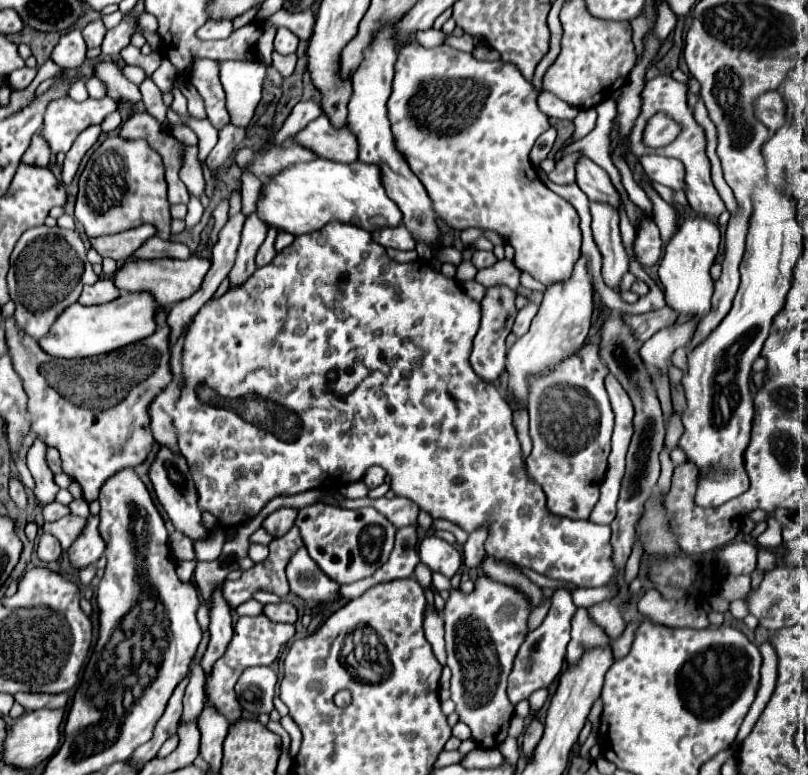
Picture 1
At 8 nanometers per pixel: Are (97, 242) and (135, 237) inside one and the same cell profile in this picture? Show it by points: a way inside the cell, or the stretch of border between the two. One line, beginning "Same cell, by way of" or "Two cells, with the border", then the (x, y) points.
Same cell, by way of (116, 240)

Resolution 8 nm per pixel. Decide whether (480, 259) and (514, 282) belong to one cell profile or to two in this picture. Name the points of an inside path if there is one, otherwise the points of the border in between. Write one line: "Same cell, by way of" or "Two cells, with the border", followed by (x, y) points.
Two cells, with the border (479, 270), (486, 267), (492, 267), (492, 265), (495, 265), (499, 261)

